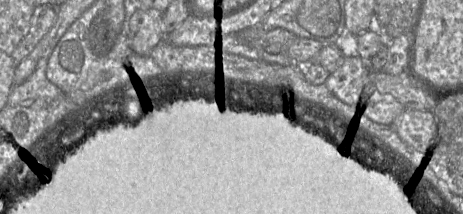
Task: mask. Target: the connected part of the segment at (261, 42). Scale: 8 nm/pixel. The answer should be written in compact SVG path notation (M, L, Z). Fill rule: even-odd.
M260 22L240 30L235 36L253 46L259 53L259 58L280 65L293 63L288 55L288 48L297 36L286 29L275 28L267 31Z

